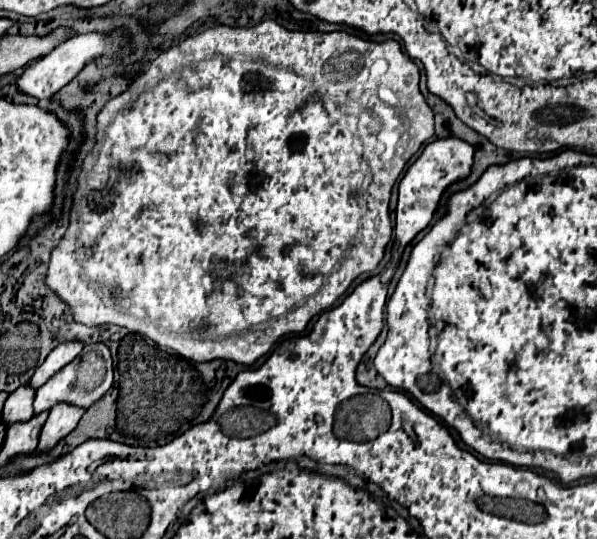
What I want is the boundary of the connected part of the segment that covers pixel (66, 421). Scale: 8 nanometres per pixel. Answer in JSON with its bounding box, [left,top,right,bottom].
[38,403,84,453]

